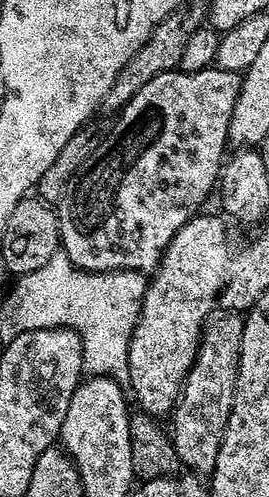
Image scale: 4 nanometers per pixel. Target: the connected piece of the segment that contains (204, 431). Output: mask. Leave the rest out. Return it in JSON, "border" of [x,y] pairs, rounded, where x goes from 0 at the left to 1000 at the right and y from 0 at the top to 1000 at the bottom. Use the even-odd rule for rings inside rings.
{"border":[[[836,628],[818,636],[825,640],[796,638],[766,654],[747,674],[747,690],[732,702],[725,724],[695,748],[688,771],[673,775],[673,795],[658,799],[658,815],[636,827],[636,843],[643,841],[636,883],[669,936],[691,948],[736,958],[788,956],[799,926],[814,926],[829,869],[844,861],[844,845],[859,837],[866,819],[866,783],[881,777],[881,759],[888,757],[888,708],[903,700],[907,638],[881,628]]]}

